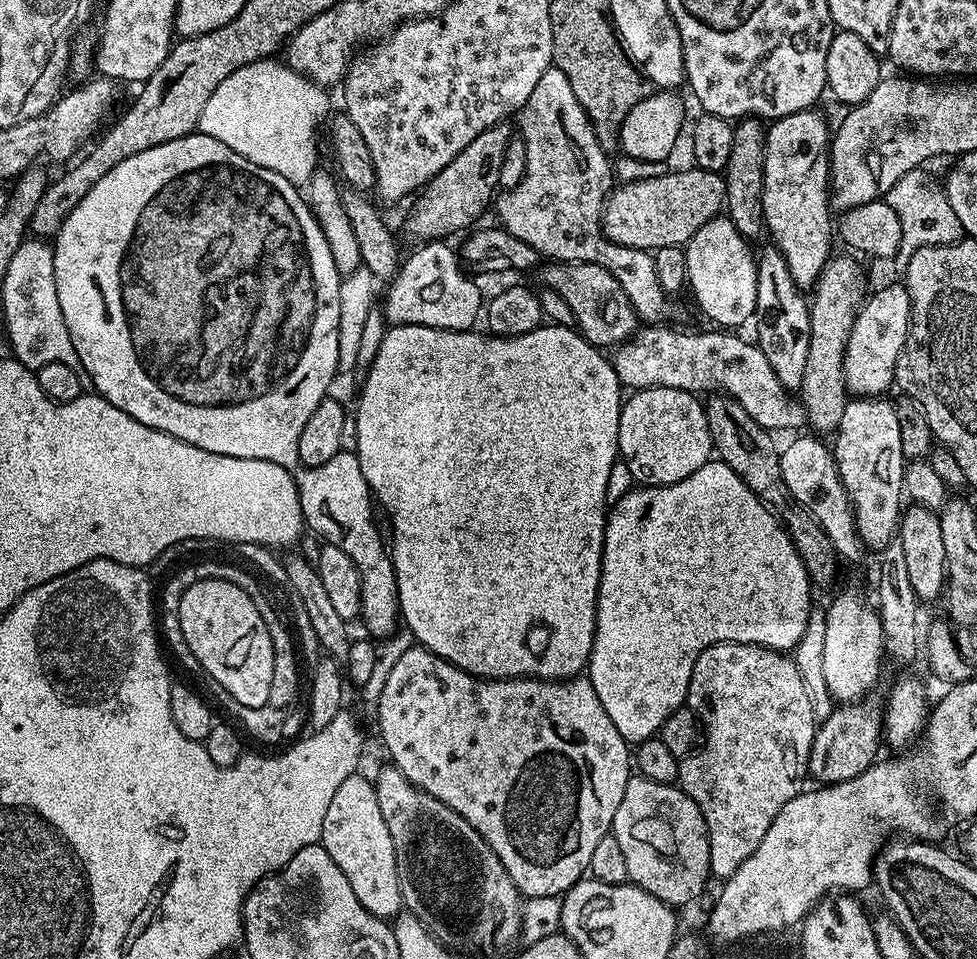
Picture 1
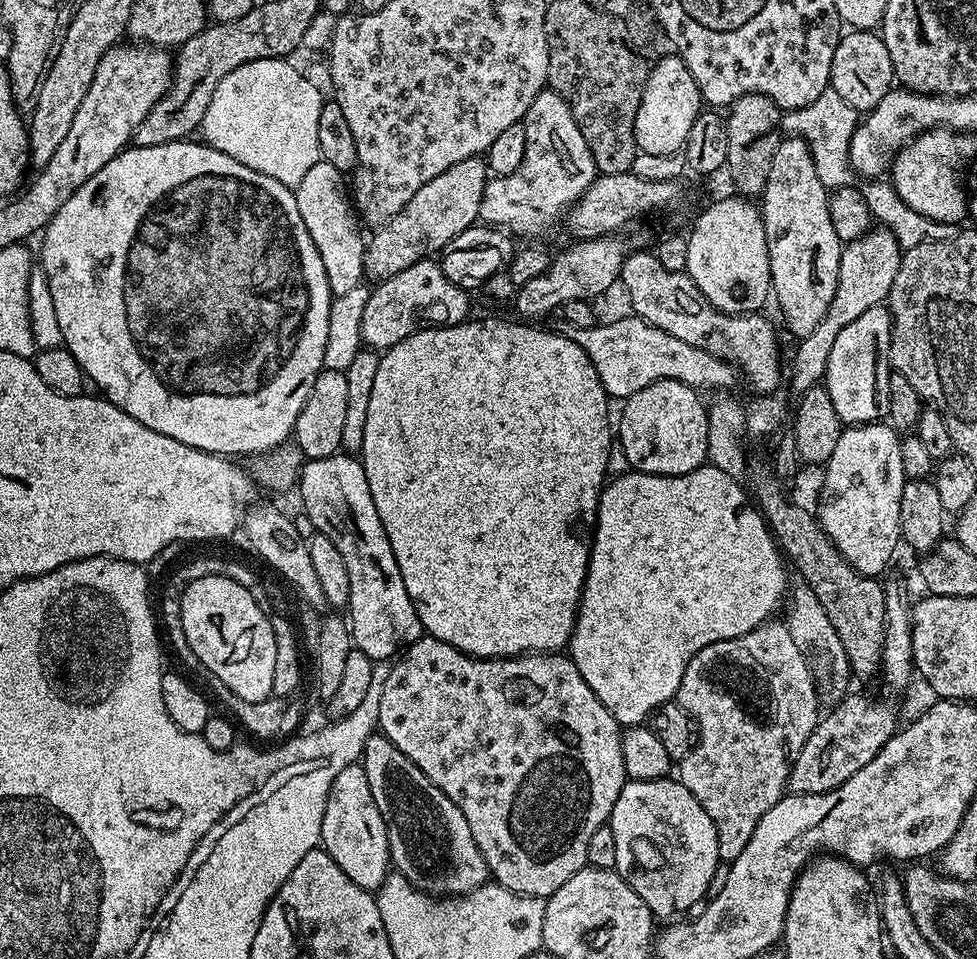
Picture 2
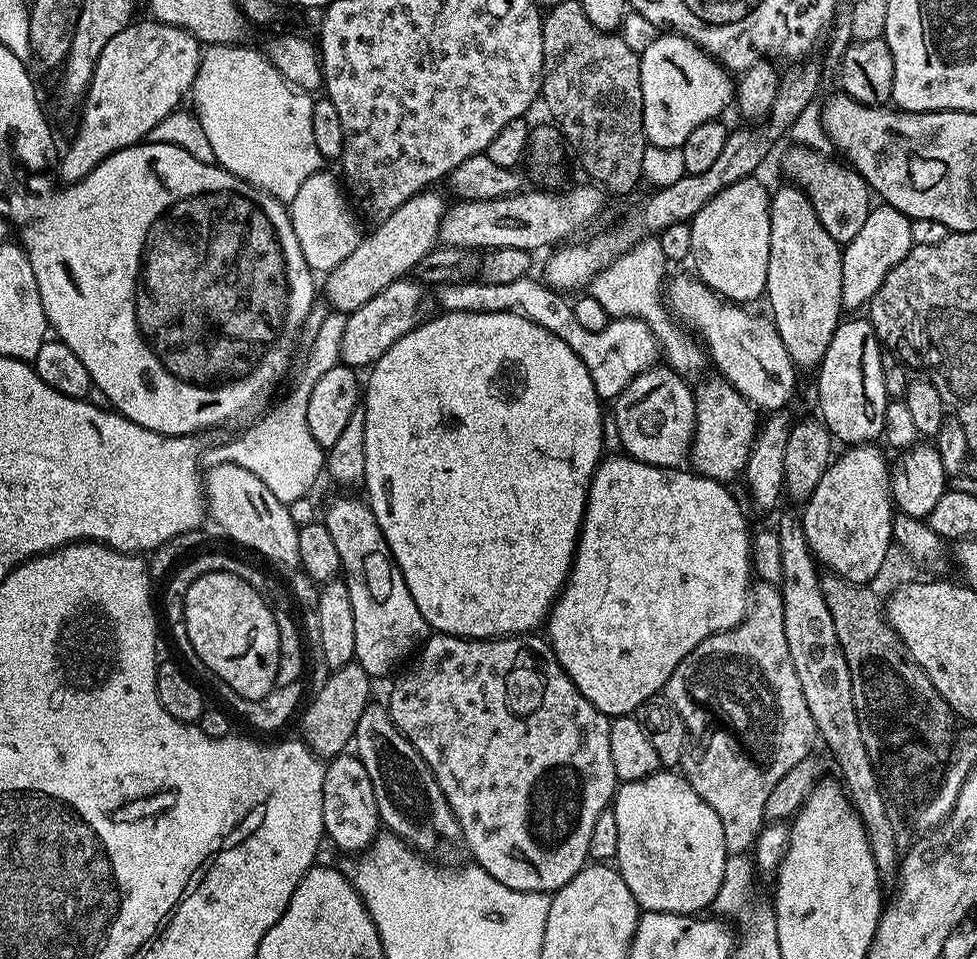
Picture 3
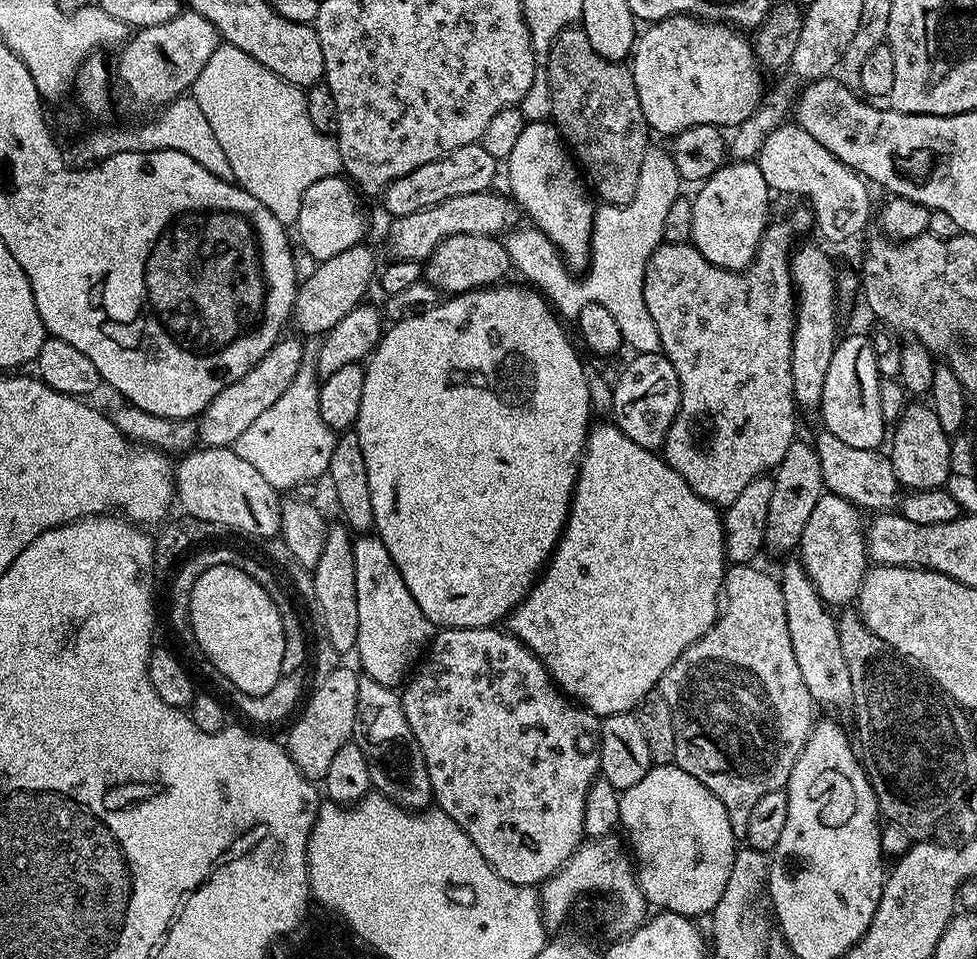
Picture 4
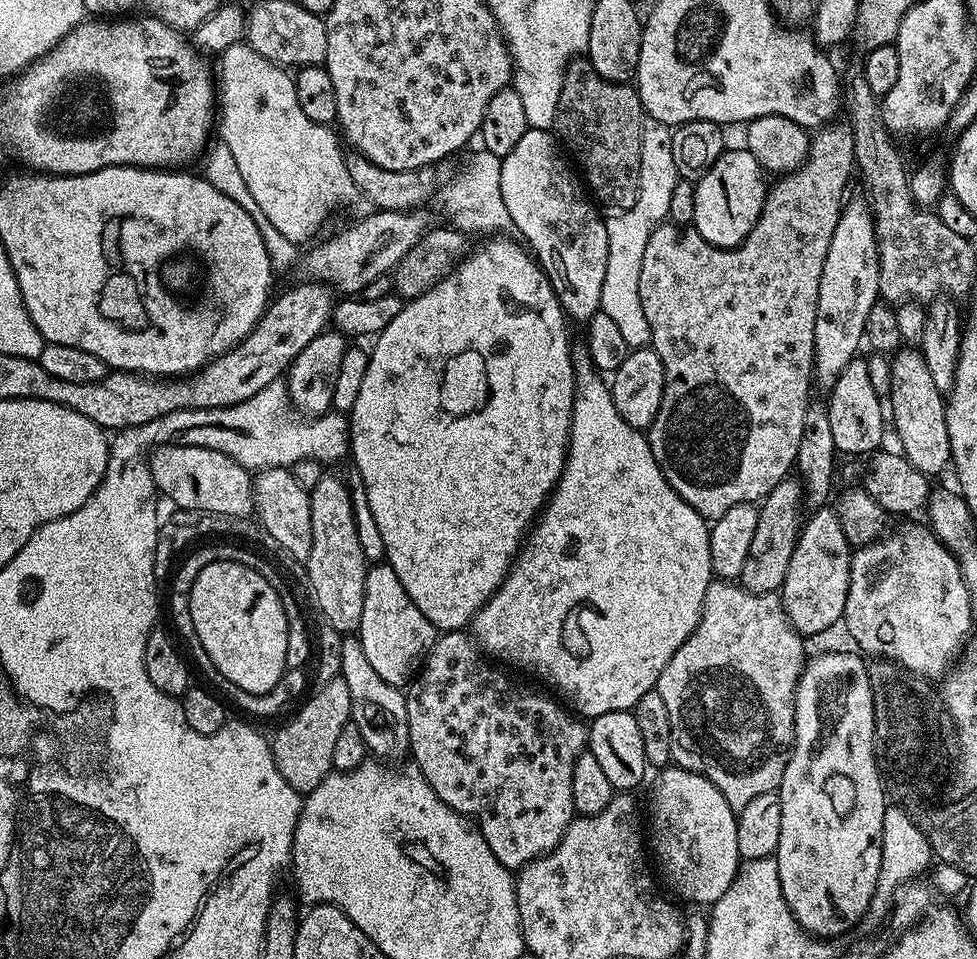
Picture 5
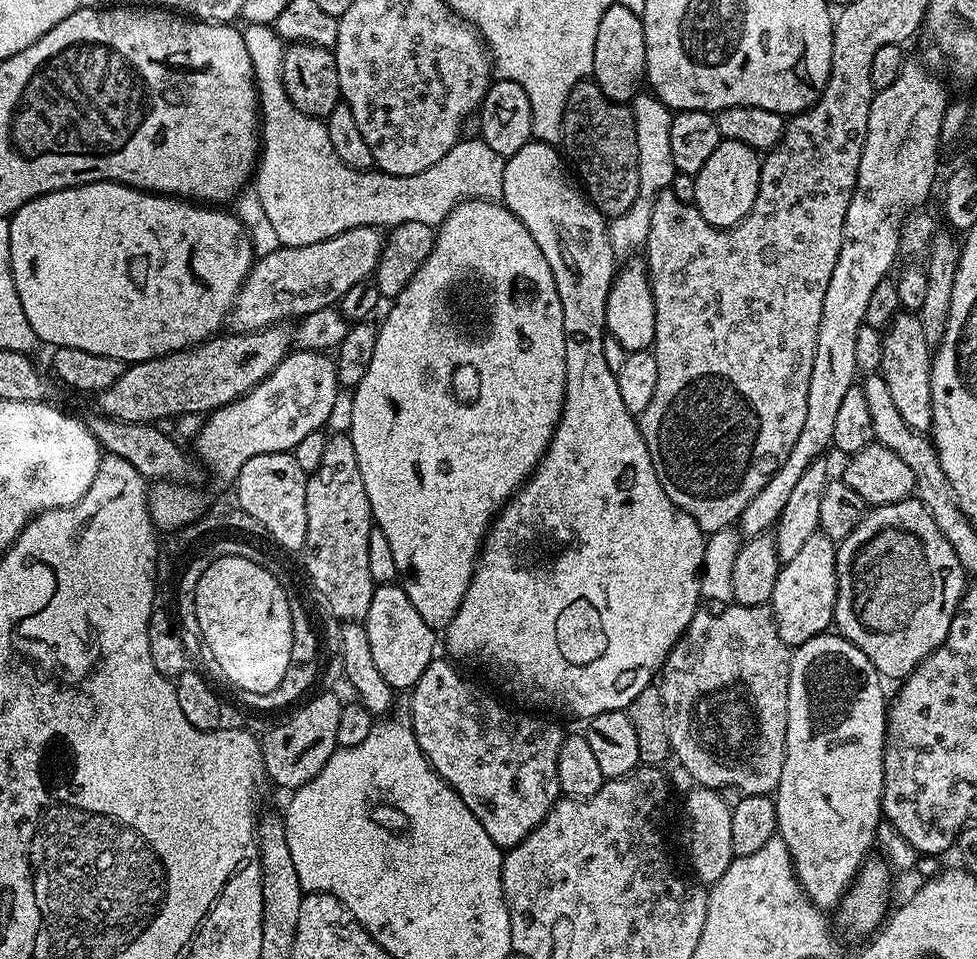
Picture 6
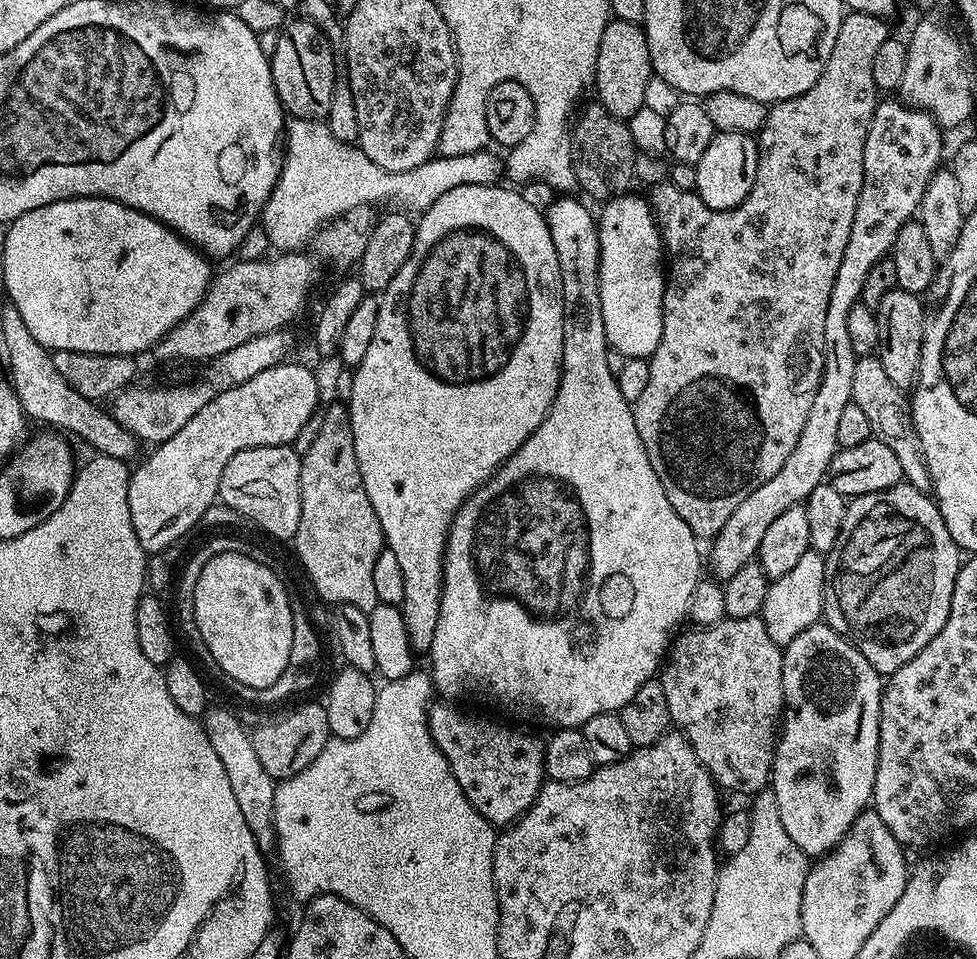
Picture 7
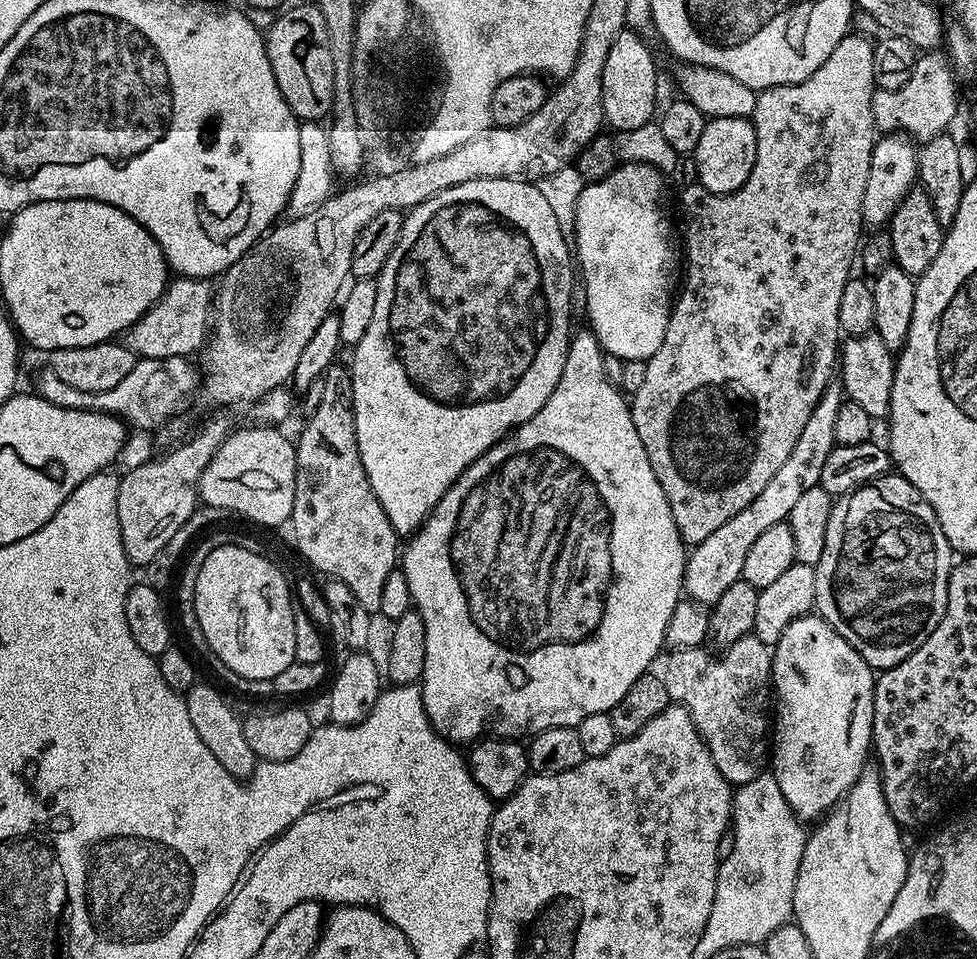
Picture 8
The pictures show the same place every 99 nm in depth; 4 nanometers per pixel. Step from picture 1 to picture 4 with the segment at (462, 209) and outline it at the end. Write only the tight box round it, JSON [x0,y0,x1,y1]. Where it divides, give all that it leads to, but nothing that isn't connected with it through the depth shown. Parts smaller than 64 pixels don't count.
[291,242,378,338]

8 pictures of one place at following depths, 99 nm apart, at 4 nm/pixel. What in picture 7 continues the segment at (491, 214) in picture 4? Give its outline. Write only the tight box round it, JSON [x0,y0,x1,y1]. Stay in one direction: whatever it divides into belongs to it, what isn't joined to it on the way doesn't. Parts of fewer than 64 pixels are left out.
[154,250,320,362]

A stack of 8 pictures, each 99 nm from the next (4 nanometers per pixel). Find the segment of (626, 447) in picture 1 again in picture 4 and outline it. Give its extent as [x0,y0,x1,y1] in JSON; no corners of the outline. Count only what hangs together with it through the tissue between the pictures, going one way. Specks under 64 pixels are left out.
[612,352,680,449]

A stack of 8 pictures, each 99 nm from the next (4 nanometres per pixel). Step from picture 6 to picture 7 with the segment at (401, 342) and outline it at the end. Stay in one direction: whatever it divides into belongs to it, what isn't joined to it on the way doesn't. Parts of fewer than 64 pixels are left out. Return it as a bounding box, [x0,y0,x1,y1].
[346,183,564,654]

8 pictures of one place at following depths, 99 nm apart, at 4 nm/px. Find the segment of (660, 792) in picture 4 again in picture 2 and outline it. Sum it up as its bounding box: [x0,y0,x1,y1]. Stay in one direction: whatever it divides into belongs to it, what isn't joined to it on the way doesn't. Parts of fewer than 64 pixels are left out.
[610,779,722,918]

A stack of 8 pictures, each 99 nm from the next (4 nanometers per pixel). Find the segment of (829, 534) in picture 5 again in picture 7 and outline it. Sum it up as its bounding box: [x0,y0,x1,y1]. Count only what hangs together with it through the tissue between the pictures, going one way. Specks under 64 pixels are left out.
[760,551,826,646]

